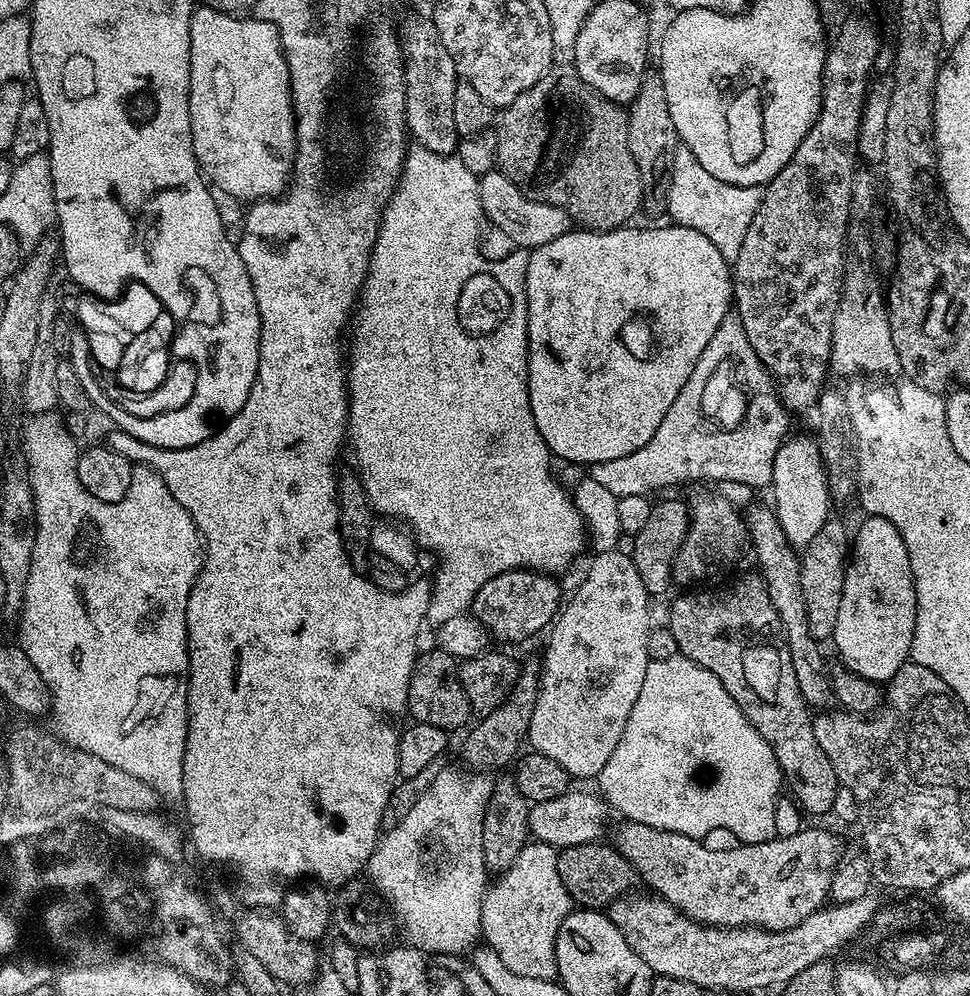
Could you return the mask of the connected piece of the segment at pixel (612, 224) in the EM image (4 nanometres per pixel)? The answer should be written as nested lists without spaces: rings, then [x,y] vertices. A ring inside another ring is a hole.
[[[553,66],[549,68],[541,80],[534,82],[530,90],[518,94],[514,102],[499,109],[498,115],[494,120],[494,131],[498,150],[496,151],[496,163],[499,171],[504,172],[521,188],[532,200],[537,200],[543,204],[549,204],[555,208],[566,210],[566,214],[577,225],[583,226],[588,230],[607,232],[613,228],[623,228],[629,223],[628,220],[643,205],[646,200],[646,185],[640,178],[640,167],[634,162],[630,154],[630,142],[628,141],[628,114],[621,105],[615,104],[613,100],[607,100],[602,94],[595,92],[589,84],[579,76],[575,67],[572,66]]]

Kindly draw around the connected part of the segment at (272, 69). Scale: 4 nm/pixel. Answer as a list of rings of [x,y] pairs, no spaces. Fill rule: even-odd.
[[[197,7],[190,22],[190,130],[192,149],[200,171],[215,187],[234,194],[241,202],[275,198],[290,183],[290,165],[296,151],[296,118],[288,64],[280,47],[280,31],[270,22],[239,20],[236,14]]]

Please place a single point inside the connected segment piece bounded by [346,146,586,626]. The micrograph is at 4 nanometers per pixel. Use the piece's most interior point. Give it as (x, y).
(439, 415)

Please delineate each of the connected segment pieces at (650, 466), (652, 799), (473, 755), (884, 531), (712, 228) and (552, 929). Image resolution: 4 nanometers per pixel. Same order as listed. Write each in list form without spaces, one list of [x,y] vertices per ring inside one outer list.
[[[729,314],[718,330],[714,330],[714,338],[706,342],[702,358],[698,358],[694,370],[690,370],[690,378],[686,378],[686,386],[682,386],[678,398],[674,398],[674,406],[666,410],[666,418],[662,418],[658,430],[654,430],[654,438],[650,438],[642,450],[634,450],[634,454],[626,454],[626,458],[616,460],[614,491],[617,497],[630,498],[630,494],[651,497],[652,492],[659,488],[684,484],[687,480],[746,482],[746,486],[753,490],[767,489],[771,485],[775,452],[789,435],[790,416],[774,391],[772,378],[764,369],[764,363],[747,358],[740,364],[744,371],[742,384],[747,392],[748,409],[744,421],[737,428],[721,428],[700,409],[702,390],[706,390],[713,379],[716,367],[727,356],[738,355],[740,348],[748,348],[746,330],[742,330],[739,316]]]
[[[682,655],[665,658],[662,661],[649,659],[646,666],[646,678],[642,678],[642,694],[638,694],[638,702],[634,702],[634,710],[630,710],[626,730],[622,730],[622,738],[618,742],[614,754],[610,754],[610,762],[606,762],[606,766],[602,766],[598,783],[600,783],[599,795],[615,811],[617,808],[624,820],[642,822],[646,826],[654,826],[697,838],[704,838],[707,832],[716,832],[719,828],[725,828],[726,831],[733,832],[737,836],[740,844],[757,844],[776,836],[774,806],[782,795],[782,777],[778,762],[774,758],[774,750],[770,750],[766,738],[762,738],[762,734],[758,734],[758,730],[748,721],[746,714],[742,714],[738,702],[734,702],[734,698],[730,698],[726,686],[722,686],[722,682],[718,682],[718,678],[714,678],[714,674],[710,674],[710,670],[698,666],[694,661],[687,660]]]
[[[525,663],[505,704],[498,706],[498,710],[490,715],[477,719],[476,725],[471,725],[472,733],[464,740],[464,760],[469,769],[488,774],[493,771],[491,768],[504,768],[508,763],[509,767],[517,759],[521,751],[520,743],[523,745],[528,739],[530,718],[534,714],[534,706],[540,693],[540,669],[539,663]]]
[[[868,516],[860,524],[860,529],[855,529],[854,539],[850,544],[850,563],[844,569],[844,593],[842,594],[842,606],[838,606],[838,622],[834,625],[831,647],[836,647],[836,652],[840,655],[839,663],[847,668],[853,676],[861,676],[864,680],[874,680],[877,682],[887,682],[898,674],[902,665],[909,663],[912,651],[912,639],[914,638],[914,626],[916,625],[916,583],[912,581],[912,567],[910,566],[910,554],[906,550],[906,542],[902,542],[902,534],[884,516]]]
[[[677,147],[672,155],[670,175],[666,180],[668,212],[679,227],[706,234],[724,260],[731,262],[738,258],[742,238],[746,238],[746,230],[750,230],[750,222],[758,210],[761,195],[761,189],[757,186],[743,188],[714,178],[714,174],[709,174],[688,148]]]
[[[530,842],[522,850],[522,854],[518,854],[518,858],[514,858],[514,866],[510,866],[505,872],[499,873],[491,881],[490,887],[484,893],[484,901],[482,902],[482,918],[480,919],[480,930],[482,933],[483,943],[488,943],[487,946],[491,951],[498,954],[498,958],[502,958],[504,965],[510,970],[514,970],[514,974],[525,976],[526,978],[542,978],[543,980],[556,980],[556,939],[558,938],[558,930],[562,926],[562,922],[568,916],[569,912],[573,911],[574,901],[571,894],[566,890],[566,886],[562,886],[562,878],[558,878],[558,862],[556,857],[557,849],[552,848],[549,844],[539,842]]]

